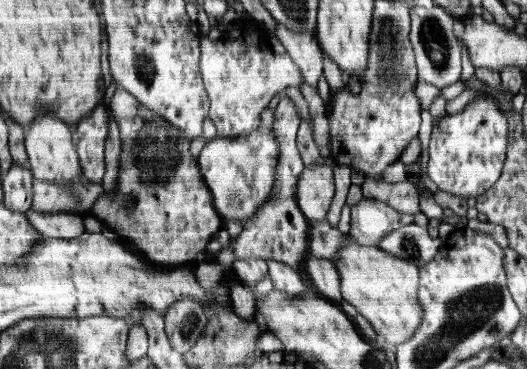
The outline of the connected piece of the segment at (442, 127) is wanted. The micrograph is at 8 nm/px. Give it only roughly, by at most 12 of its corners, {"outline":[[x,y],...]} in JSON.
{"outline":[[493,90],[437,118],[427,174],[477,197],[500,178],[508,118]]}

